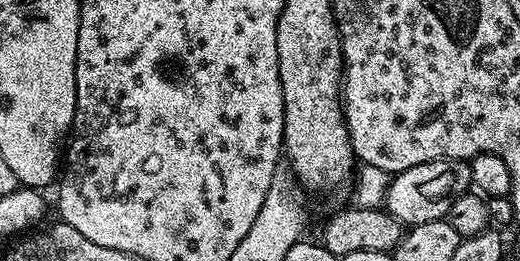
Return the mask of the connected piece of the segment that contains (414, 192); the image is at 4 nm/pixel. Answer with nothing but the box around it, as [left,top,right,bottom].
[385,158,464,228]

